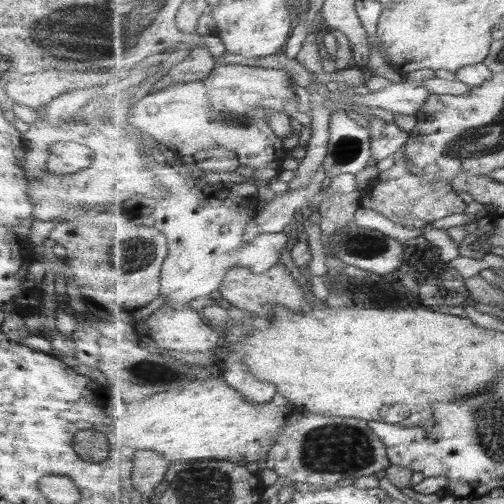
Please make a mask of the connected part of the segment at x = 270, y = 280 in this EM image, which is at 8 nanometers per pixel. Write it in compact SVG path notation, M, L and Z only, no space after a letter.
M283 264L275 265L261 274L253 272L253 269L237 266L224 276L219 294L231 305L249 312L252 316L266 317L271 320L275 305L283 305L295 312L303 312L303 288L295 282L291 272Z

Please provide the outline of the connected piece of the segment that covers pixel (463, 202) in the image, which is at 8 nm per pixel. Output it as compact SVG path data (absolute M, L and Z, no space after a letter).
M405 147L399 149L395 154L395 166L385 170L383 174L371 181L364 189L361 198L361 207L373 209L391 220L396 225L403 224L403 219L409 215L417 216L428 223L451 216L452 214L463 214L467 208L468 198L454 189L453 183L449 181L429 181L421 179L411 170L411 163L405 157Z

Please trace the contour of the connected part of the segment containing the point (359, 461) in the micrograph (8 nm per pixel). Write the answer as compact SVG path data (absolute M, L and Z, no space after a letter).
M305 412L292 414L286 427L280 432L277 444L273 445L266 460L267 469L279 474L279 482L288 488L300 482L307 482L319 488L331 488L336 484L349 483L361 476L372 476L379 471L385 471L391 460L387 458L387 446L370 428L369 421L359 418L339 418L339 416L322 416Z

